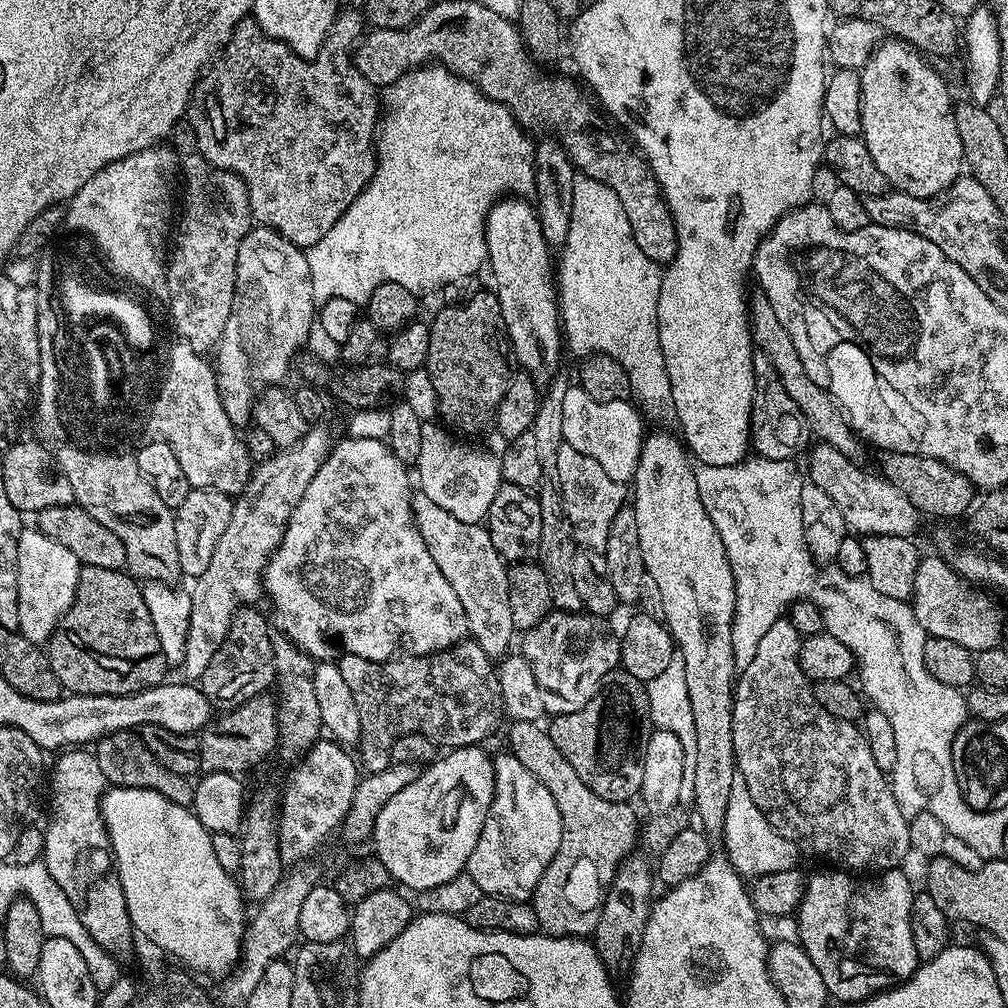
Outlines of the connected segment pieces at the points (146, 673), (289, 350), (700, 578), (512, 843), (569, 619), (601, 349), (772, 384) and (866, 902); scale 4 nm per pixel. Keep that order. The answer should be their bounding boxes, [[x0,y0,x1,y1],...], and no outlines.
[[46,564,170,694],[214,227,318,426],[631,431,738,838],[466,755,562,902],[518,610,620,716],[558,184,673,421],[751,351,810,460],[794,868,918,1002]]

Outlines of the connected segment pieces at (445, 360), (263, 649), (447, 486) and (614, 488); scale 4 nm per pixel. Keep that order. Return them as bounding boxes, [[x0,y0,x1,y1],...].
[[426,290,510,433],[198,606,276,710],[418,422,502,524],[558,443,625,550]]

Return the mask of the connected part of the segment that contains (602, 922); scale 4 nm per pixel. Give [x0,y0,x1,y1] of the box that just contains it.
[590,855,654,978]

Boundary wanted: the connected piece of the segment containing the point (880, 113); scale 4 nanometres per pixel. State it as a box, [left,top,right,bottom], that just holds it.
[859,38,964,198]

